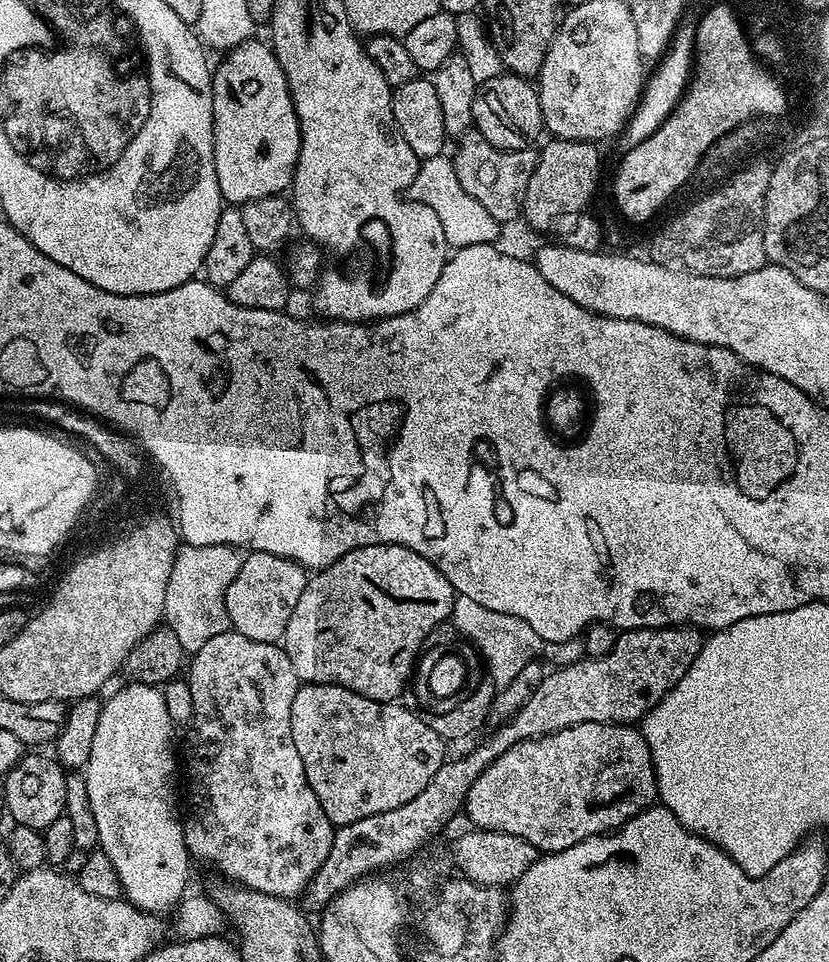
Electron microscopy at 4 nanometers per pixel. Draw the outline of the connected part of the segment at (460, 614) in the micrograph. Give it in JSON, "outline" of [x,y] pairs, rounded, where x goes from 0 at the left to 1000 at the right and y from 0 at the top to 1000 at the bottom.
{"outline":[[[551,620],[545,631],[543,648],[556,662],[561,661],[560,665],[575,679],[580,678],[584,681],[584,686],[589,689],[589,699],[593,702],[600,716],[606,716],[619,709],[637,687],[651,682],[649,680],[653,675],[671,692],[690,690],[704,680],[703,668],[698,664],[684,665],[682,668],[656,668],[633,643],[625,642],[624,639],[601,638],[601,634],[590,634],[589,631],[572,626],[572,622]]]}

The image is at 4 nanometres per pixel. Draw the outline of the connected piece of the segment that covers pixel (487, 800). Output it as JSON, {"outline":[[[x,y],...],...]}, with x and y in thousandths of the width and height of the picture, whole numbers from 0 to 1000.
{"outline":[[[702,751],[688,755],[683,759],[673,759],[668,763],[650,765],[647,769],[631,769],[620,775],[615,775],[615,780],[601,784],[601,788],[596,788],[596,792],[591,792],[591,796],[586,796],[586,800],[581,800],[581,805],[577,805],[577,809],[566,817],[565,827],[560,831],[557,844],[561,849],[565,847],[565,852],[569,856],[566,858],[573,859],[575,862],[586,865],[620,867],[620,871],[630,871],[630,875],[644,879],[648,887],[665,888],[678,884],[688,884],[688,879],[697,879],[697,875],[707,875],[707,871],[726,869],[752,861],[755,853],[765,850],[774,842],[788,839],[793,832],[791,801],[784,784],[784,775],[779,775],[776,760],[771,756],[755,753]]]}

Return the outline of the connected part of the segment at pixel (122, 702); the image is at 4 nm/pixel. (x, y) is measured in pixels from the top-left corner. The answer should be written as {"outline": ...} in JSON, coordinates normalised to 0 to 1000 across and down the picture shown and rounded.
{"outline":[[[163,709],[151,710],[151,715],[145,715],[129,729],[121,733],[121,745],[118,755],[113,759],[113,777],[109,779],[109,792],[99,800],[104,813],[104,825],[109,825],[109,842],[113,842],[113,856],[118,858],[119,885],[133,892],[133,896],[140,905],[140,916],[148,935],[160,940],[163,944],[172,944],[175,947],[191,948],[191,945],[206,945],[223,930],[222,922],[227,919],[227,897],[229,891],[227,880],[222,874],[222,859],[220,848],[212,845],[212,782],[207,779],[207,760],[210,754],[205,746],[205,738],[200,738],[198,720],[189,712],[166,711]]]}

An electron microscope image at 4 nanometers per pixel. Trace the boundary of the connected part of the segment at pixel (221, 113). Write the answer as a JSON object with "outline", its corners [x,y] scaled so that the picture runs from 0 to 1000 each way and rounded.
{"outline":[[[300,40],[292,46],[285,47],[274,55],[275,58],[265,68],[259,68],[256,77],[256,117],[258,119],[258,177],[263,181],[263,193],[265,194],[265,203],[276,213],[293,214],[300,212],[303,208],[311,206],[321,206],[322,204],[335,204],[349,199],[352,190],[352,182],[357,176],[359,168],[359,160],[362,159],[362,128],[359,127],[359,119],[355,114],[355,106],[352,100],[347,96],[347,86],[345,85],[345,77],[340,77],[340,69],[335,64],[332,54],[322,45],[318,46],[310,40]]]}

